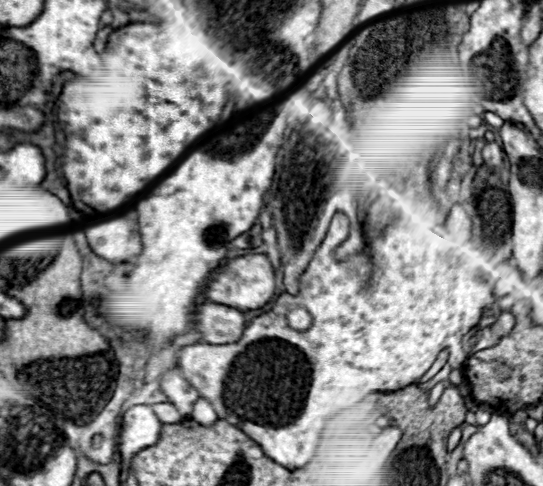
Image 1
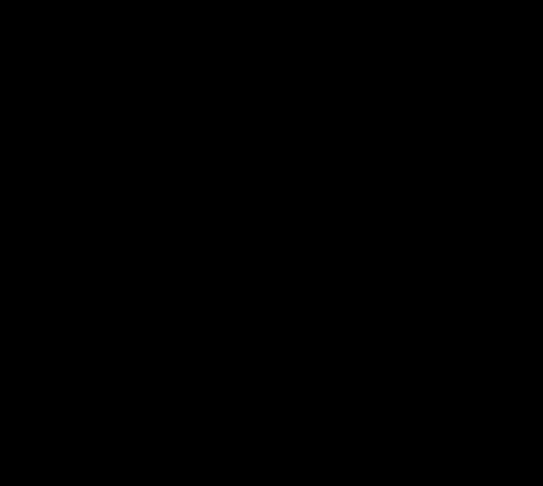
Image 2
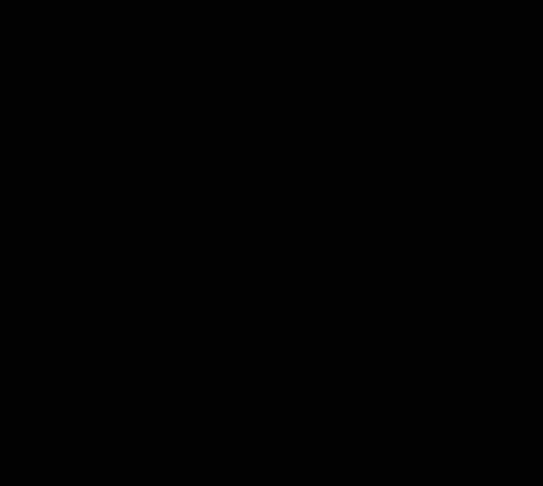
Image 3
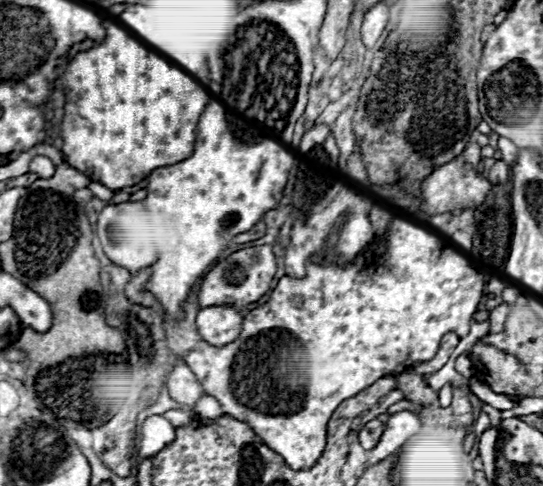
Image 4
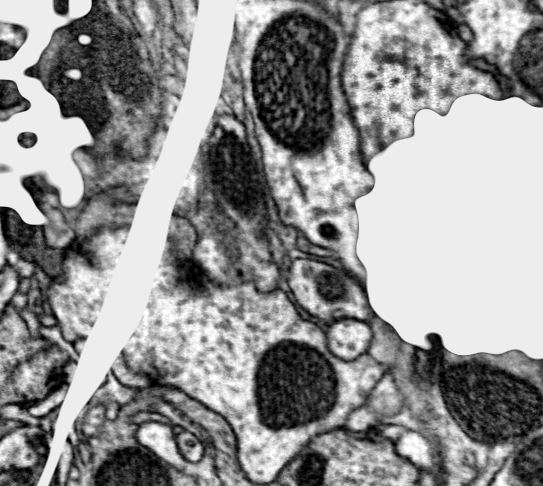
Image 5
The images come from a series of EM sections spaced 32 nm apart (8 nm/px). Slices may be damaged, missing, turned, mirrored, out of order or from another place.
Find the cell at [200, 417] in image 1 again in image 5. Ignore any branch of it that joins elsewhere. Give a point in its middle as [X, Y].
[362, 418]

